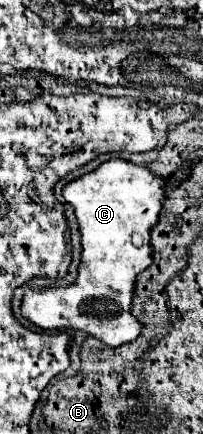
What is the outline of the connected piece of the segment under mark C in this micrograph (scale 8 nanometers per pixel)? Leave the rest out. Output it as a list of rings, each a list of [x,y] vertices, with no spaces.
[[[110,159],[98,169],[70,181],[62,189],[66,203],[74,207],[78,219],[78,231],[82,241],[82,257],[78,265],[78,277],[68,287],[56,289],[28,289],[22,299],[22,317],[42,329],[74,329],[98,337],[108,347],[120,347],[134,341],[140,335],[140,321],[130,315],[130,303],[134,295],[134,279],[152,263],[150,229],[158,221],[158,211],[164,199],[164,181],[150,173],[146,167],[134,165],[126,159]]]

